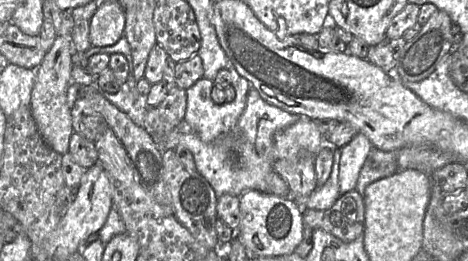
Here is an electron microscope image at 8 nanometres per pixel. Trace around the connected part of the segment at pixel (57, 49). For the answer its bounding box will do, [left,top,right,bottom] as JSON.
[31,35,75,154]

